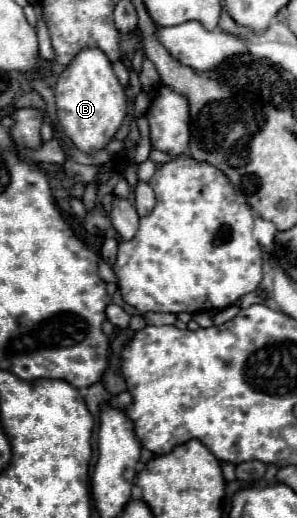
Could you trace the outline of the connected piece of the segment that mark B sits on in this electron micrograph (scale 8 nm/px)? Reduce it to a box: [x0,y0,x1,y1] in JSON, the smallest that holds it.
[55,48,127,152]

